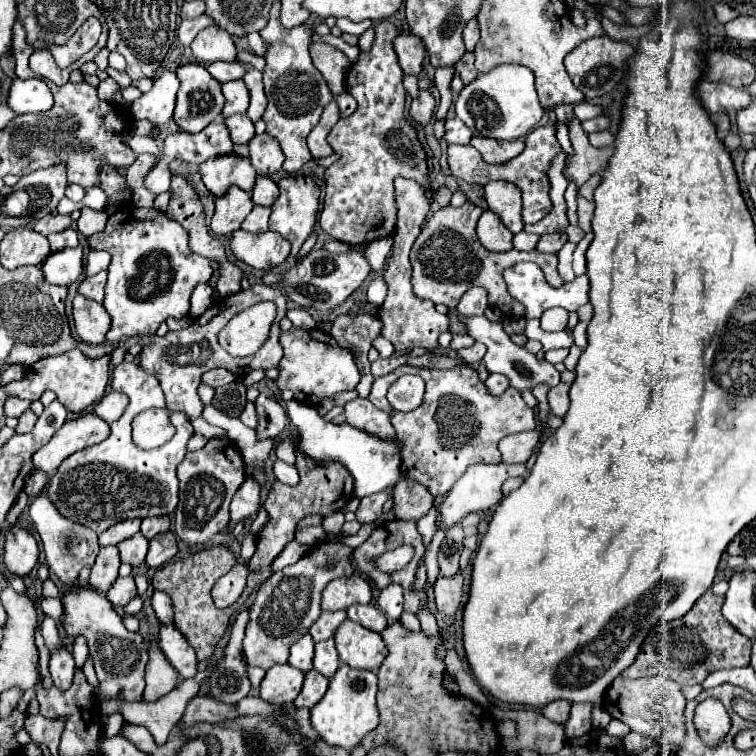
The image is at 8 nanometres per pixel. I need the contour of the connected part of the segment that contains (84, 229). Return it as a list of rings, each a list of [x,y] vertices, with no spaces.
[[[83,209],[81,211],[81,217],[77,219],[77,229],[81,235],[85,237],[91,237],[95,233],[101,233],[105,229],[105,223],[107,223],[107,215],[103,211],[95,211],[95,209]]]

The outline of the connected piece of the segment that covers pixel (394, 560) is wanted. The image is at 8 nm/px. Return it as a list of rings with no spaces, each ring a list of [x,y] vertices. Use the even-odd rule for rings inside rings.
[[[401,545],[401,547],[378,557],[375,563],[383,572],[392,573],[403,569],[413,559],[413,553],[415,553],[415,549],[411,545]]]

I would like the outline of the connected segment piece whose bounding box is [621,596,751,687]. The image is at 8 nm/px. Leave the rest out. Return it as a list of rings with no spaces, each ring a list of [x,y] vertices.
[[[717,596],[717,621],[703,621],[701,611],[695,611],[693,605],[691,613],[697,613],[697,621],[687,623],[687,619],[675,619],[653,627],[653,633],[651,637],[645,637],[635,663],[621,671],[621,677],[637,679],[647,675],[661,675],[679,683],[681,687],[687,687],[701,683],[711,669],[747,667],[751,659],[751,641],[741,637],[741,633],[737,633],[737,629],[733,629],[733,625],[729,625],[729,621],[723,617],[723,603],[724,597]]]

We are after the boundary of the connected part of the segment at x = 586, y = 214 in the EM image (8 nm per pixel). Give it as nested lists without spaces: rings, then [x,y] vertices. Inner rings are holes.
[[[579,195],[576,200],[578,202],[578,211],[581,211],[581,221],[577,221],[577,225],[579,225],[583,231],[589,231],[589,229],[591,229],[591,219],[593,219],[595,203],[583,199],[581,195]]]

